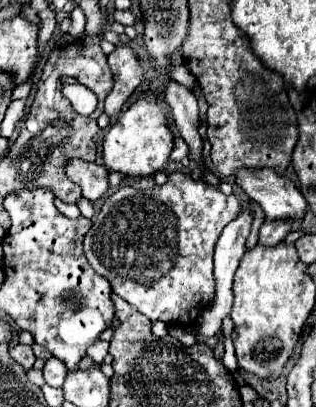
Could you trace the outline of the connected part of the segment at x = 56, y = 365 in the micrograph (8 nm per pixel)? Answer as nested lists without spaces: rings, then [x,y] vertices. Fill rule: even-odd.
[[[51,357],[45,361],[45,367],[43,367],[43,375],[45,375],[45,383],[51,385],[51,387],[61,387],[63,385],[63,379],[67,375],[67,367],[63,361]]]

